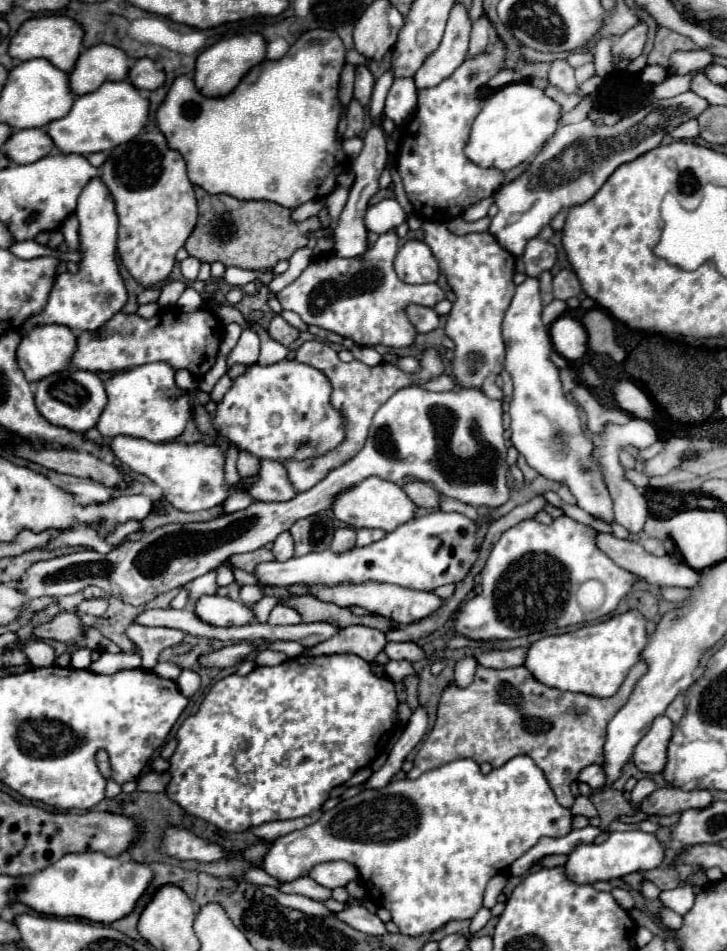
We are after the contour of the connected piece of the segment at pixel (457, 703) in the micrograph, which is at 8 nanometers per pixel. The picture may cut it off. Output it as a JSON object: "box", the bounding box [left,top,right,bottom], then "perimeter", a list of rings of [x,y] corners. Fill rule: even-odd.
{"box":[407,662,647,806],"perimeter":[[[639,662],[627,674],[621,690],[611,698],[561,692],[537,682],[525,666],[489,670],[477,666],[475,680],[467,688],[447,686],[437,710],[433,730],[423,740],[407,778],[419,778],[423,772],[439,768],[457,758],[473,758],[477,764],[489,762],[493,768],[503,766],[513,756],[527,754],[545,772],[557,802],[573,806],[571,784],[589,764],[603,764],[603,744],[607,722],[625,706],[635,682],[647,672],[647,662]]]}

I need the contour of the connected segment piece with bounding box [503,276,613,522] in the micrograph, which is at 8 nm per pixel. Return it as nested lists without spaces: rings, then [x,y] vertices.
[[[527,276],[523,284],[517,286],[515,296],[511,300],[509,310],[505,312],[503,320],[503,340],[507,346],[507,356],[505,356],[505,368],[513,376],[513,396],[511,396],[511,406],[509,406],[509,416],[511,416],[511,442],[519,450],[519,454],[525,456],[527,464],[535,468],[541,476],[555,480],[559,484],[567,484],[571,494],[577,498],[577,506],[589,512],[595,518],[601,518],[603,522],[613,522],[613,504],[607,492],[607,486],[603,482],[603,474],[599,464],[593,460],[593,448],[595,444],[585,436],[581,420],[579,420],[579,408],[567,400],[561,380],[559,380],[559,370],[557,366],[549,360],[549,354],[553,352],[551,338],[547,326],[541,322],[541,296],[539,296],[539,280]]]

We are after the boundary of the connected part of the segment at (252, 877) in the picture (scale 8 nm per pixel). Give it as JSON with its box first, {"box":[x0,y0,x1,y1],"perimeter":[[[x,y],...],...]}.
{"box":[243,870,281,886],"perimeter":[[[249,870],[247,872],[247,876],[243,878],[243,880],[247,880],[247,882],[253,882],[253,884],[257,884],[257,886],[281,886],[281,882],[279,880],[275,880],[275,878],[271,878],[265,870]]]}

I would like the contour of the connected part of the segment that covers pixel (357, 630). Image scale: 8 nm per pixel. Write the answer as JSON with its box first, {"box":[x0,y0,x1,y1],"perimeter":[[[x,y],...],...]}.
{"box":[304,626,387,662],"perimeter":[[[347,626],[341,628],[331,640],[325,640],[312,648],[305,648],[304,656],[321,656],[331,654],[359,654],[363,660],[371,662],[383,650],[387,638],[377,628],[367,626]]]}

